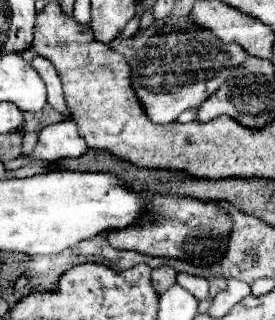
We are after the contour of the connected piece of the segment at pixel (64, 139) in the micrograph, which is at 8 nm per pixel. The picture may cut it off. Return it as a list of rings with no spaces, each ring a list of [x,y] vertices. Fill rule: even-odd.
[[[58,121],[58,123],[42,127],[34,153],[30,157],[16,159],[16,163],[20,163],[20,167],[22,167],[34,159],[58,161],[58,159],[66,159],[66,157],[82,157],[86,151],[88,151],[88,145],[84,143],[84,139],[80,139],[76,123]]]

